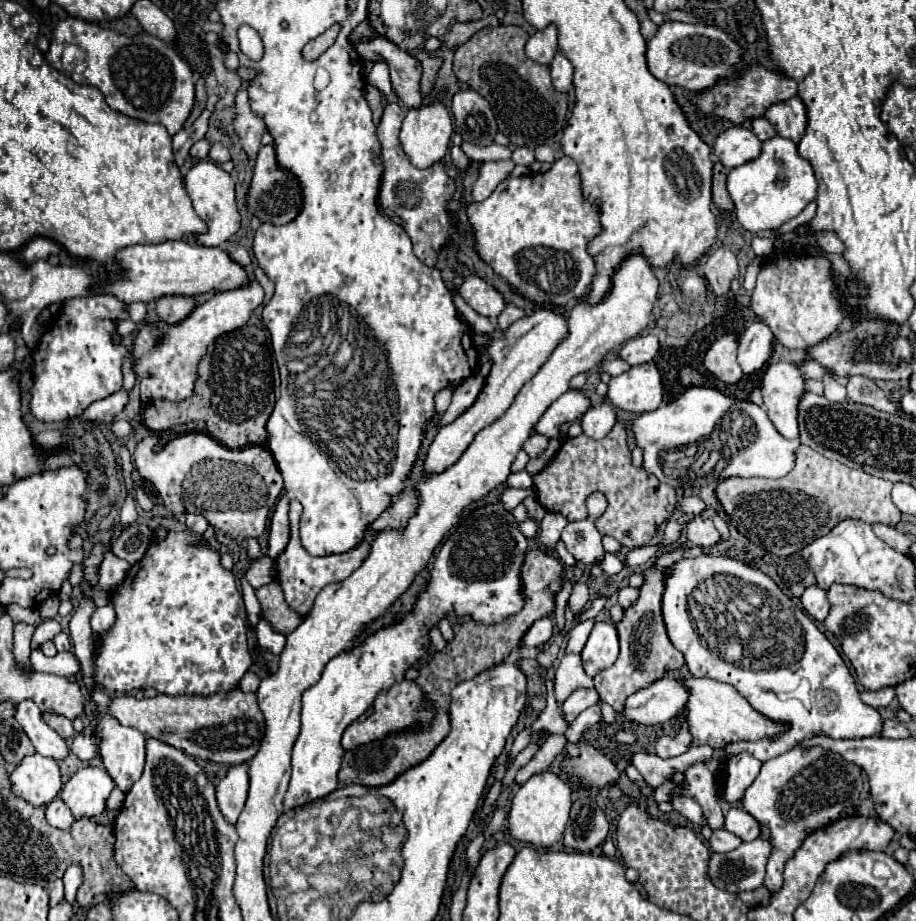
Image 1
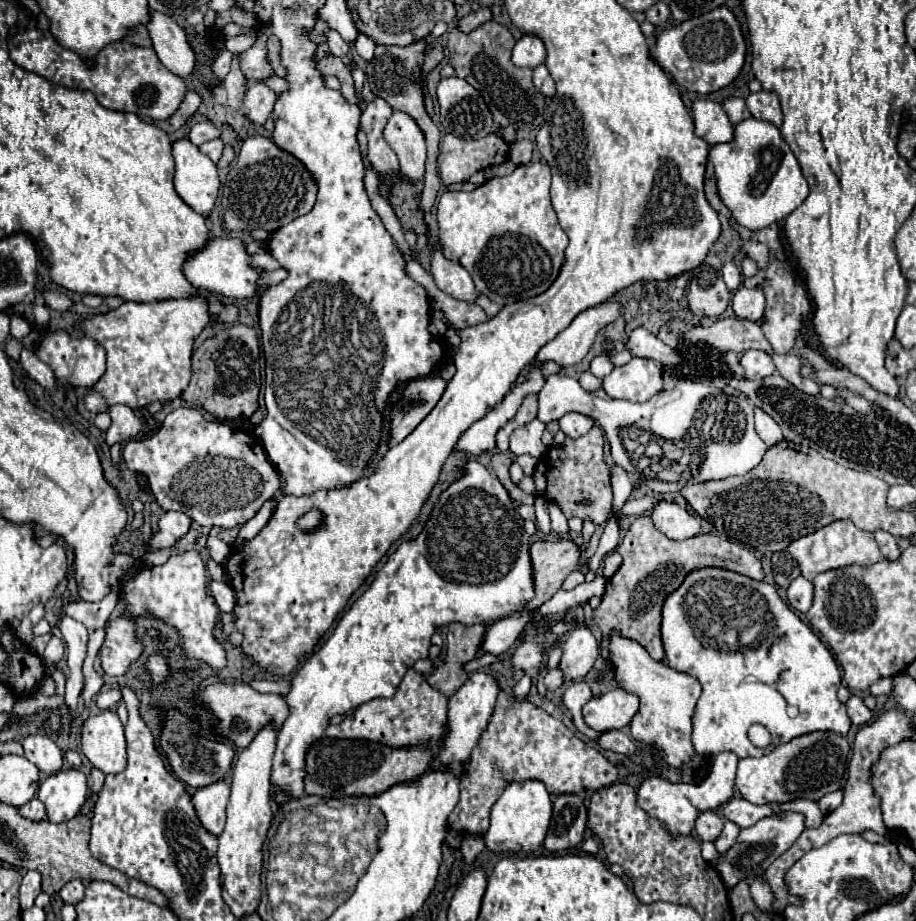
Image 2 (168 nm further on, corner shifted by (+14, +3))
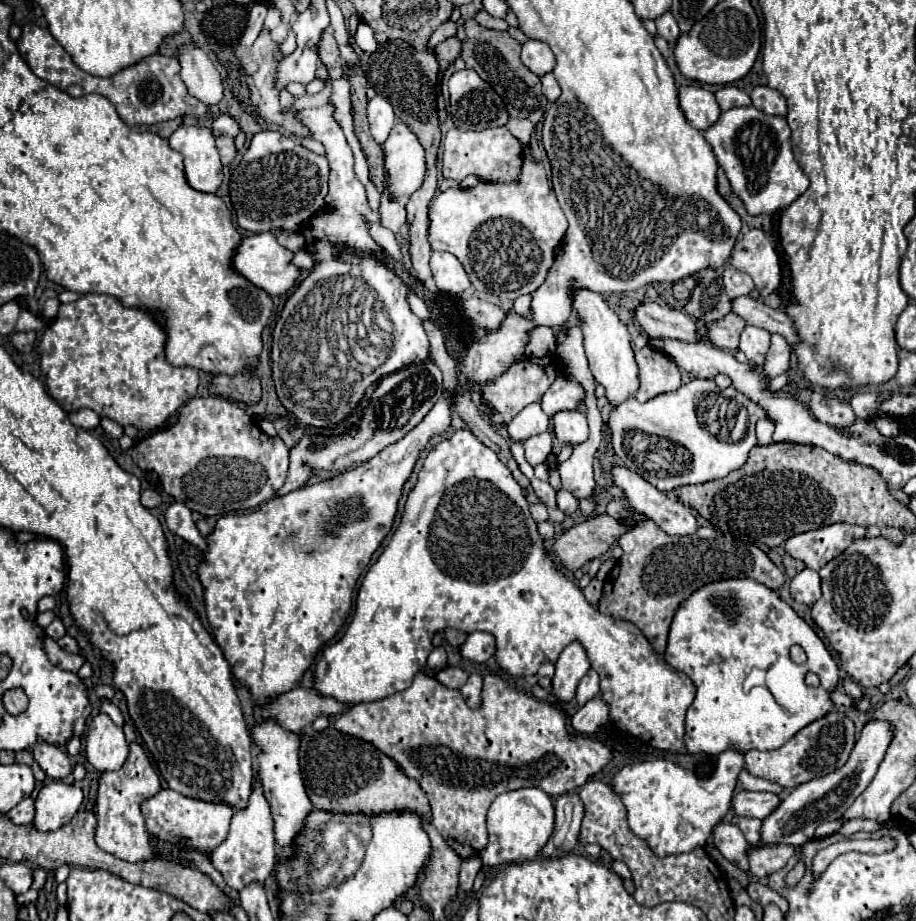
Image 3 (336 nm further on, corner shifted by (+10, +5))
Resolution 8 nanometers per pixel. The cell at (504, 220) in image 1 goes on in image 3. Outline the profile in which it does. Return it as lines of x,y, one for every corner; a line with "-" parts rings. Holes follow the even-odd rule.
524,158
523,171
513,185
485,185
475,189
447,189
437,193
429,203
429,229
427,239
431,249
453,253
465,267
469,281
477,291
491,293
503,301
515,301
519,295
533,293
547,277
555,251
561,247
567,231
567,219
557,203
555,193
549,189
545,169
540,162

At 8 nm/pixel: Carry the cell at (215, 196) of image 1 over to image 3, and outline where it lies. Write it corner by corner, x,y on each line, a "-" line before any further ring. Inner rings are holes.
179,125
169,137
169,145
185,157
189,185
203,193
215,193
223,181
223,165
215,147
213,129
205,125

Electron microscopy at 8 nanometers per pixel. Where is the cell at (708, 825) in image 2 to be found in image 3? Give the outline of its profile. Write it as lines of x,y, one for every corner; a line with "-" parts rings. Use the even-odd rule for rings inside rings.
719,823
717,829
713,831
713,841
725,859
729,859
739,869
749,873
747,841
745,841
743,833
733,823

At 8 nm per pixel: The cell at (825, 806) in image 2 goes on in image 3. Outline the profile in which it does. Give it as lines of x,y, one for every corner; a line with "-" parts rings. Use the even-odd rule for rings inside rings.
867,721
863,731
859,733
859,739
847,763
823,777
801,783
791,793
787,793
785,799
779,803
779,807
767,819
763,819
761,839
765,843
789,843
789,845
803,845
805,841
811,841
813,831
819,823
841,817
849,809
849,805
867,789
893,737
895,737
893,725
889,721

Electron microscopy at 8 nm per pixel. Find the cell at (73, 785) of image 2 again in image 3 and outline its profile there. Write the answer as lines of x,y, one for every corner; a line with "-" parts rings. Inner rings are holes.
49,781
41,787
35,797
35,819
37,831
55,831
71,821
83,801
83,793
73,783

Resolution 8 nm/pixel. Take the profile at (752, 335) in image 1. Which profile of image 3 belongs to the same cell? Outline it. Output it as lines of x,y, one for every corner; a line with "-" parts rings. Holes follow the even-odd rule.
749,229
735,245
731,255
731,265
747,275
757,285
757,291
765,297
773,293
781,283
779,255
771,237
761,229

